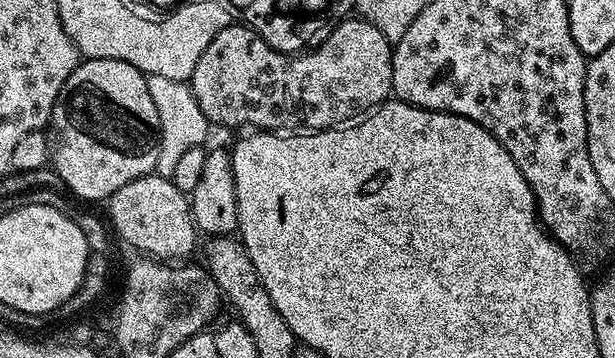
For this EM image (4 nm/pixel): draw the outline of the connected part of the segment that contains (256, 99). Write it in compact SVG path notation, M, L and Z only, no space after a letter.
M362 17L354 18L340 19L326 41L302 53L273 50L252 27L239 21L221 29L221 33L209 41L209 49L201 53L201 61L197 61L197 69L193 69L189 80L193 97L197 97L197 105L201 105L201 113L205 113L208 124L276 133L284 129L291 133L300 129L325 131L350 124L379 104L388 102L393 81L392 40L387 39L375 23Z

